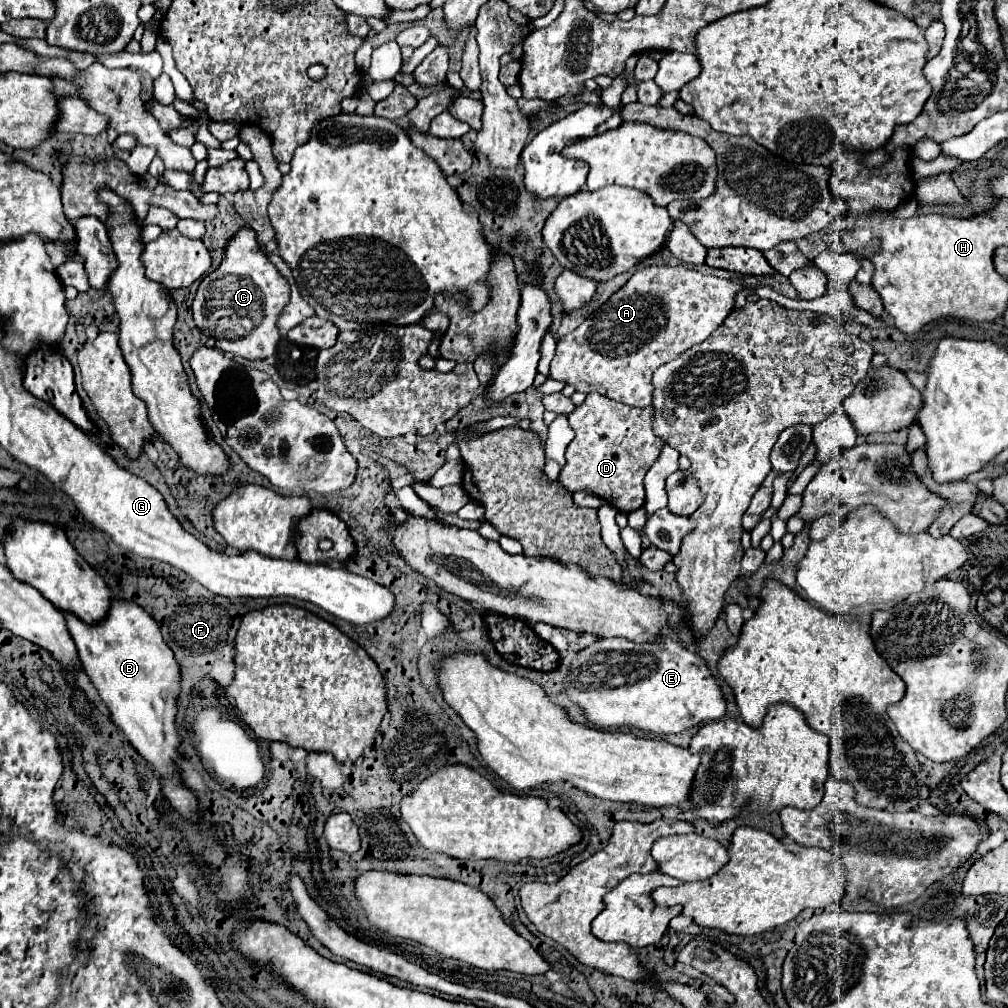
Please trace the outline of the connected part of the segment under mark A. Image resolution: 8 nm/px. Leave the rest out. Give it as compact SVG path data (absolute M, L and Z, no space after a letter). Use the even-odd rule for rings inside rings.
M685 266L639 268L629 282L573 334L567 334L557 342L551 378L565 380L579 392L599 392L623 404L647 408L653 402L653 372L661 364L709 338L735 308L735 296L745 288L751 290L753 286L701 274Z

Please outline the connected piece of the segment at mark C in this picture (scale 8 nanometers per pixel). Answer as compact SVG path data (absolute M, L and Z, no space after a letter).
M241 228L241 232L229 240L219 268L209 272L199 284L191 310L197 328L207 332L207 346L217 346L245 360L263 360L275 354L275 346L281 340L275 322L287 302L289 282L269 262L253 230Z

